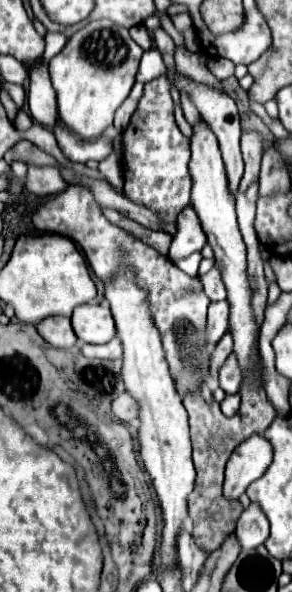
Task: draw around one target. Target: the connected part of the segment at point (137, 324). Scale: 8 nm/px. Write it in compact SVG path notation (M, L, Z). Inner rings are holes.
M120 272L110 284L106 284L106 300L110 302L112 316L116 320L116 330L124 346L124 384L126 390L140 402L140 456L152 478L152 486L158 494L164 530L162 530L162 568L174 562L176 540L182 530L182 522L188 516L186 500L194 488L194 464L192 464L192 446L188 434L188 414L182 404L180 394L174 388L170 372L166 368L166 354L154 322L150 320L146 292L134 284L132 272Z

